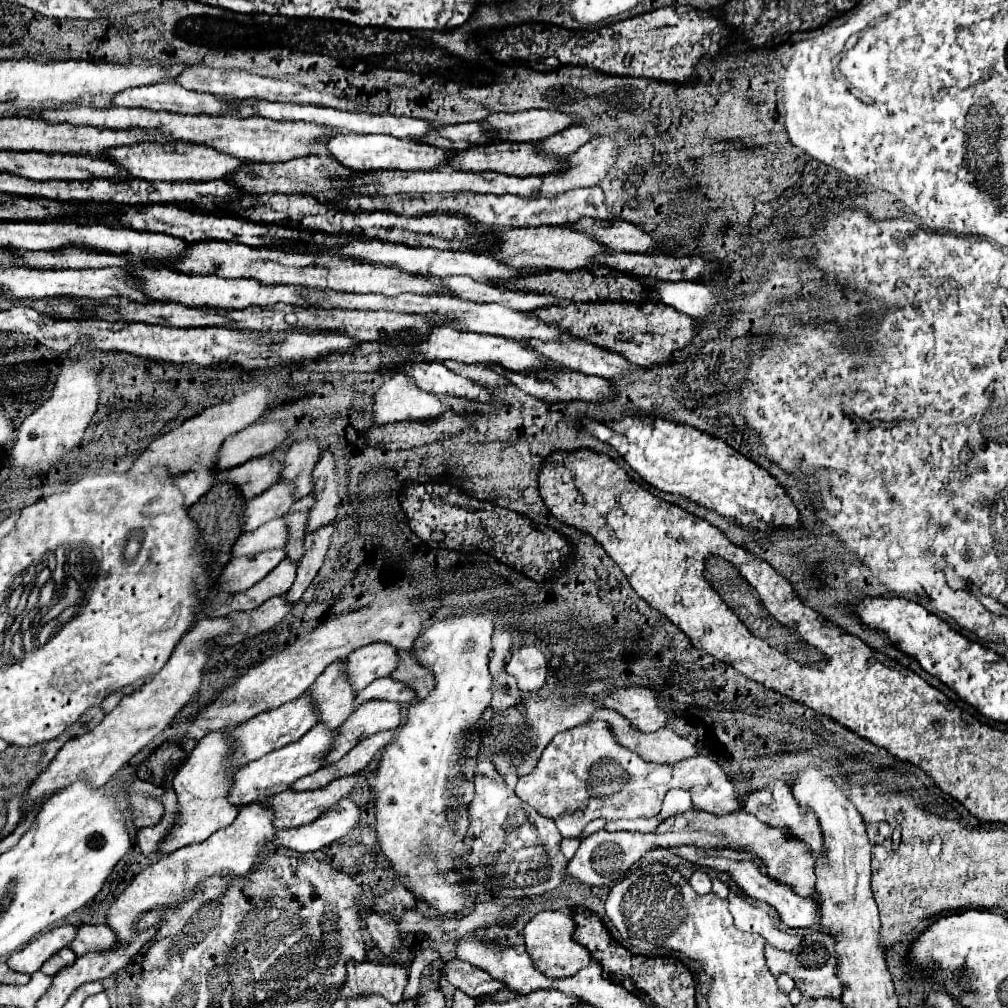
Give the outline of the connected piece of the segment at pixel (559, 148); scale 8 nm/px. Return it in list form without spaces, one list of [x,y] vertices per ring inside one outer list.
[[[571,126],[565,132],[559,132],[555,136],[549,136],[543,142],[537,142],[539,150],[545,150],[549,154],[557,154],[557,156],[567,156],[573,154],[575,150],[579,150],[583,144],[587,144],[595,134],[585,128],[585,126]]]

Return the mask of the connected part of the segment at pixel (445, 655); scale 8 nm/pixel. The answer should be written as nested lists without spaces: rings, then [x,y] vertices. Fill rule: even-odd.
[[[461,614],[441,618],[431,622],[431,626],[417,638],[413,654],[417,656],[417,660],[421,660],[421,664],[433,668],[437,688],[425,700],[411,702],[407,724],[401,728],[399,738],[387,744],[377,766],[377,776],[371,778],[371,792],[375,796],[377,806],[377,836],[381,842],[381,850],[391,860],[395,874],[407,876],[407,890],[421,896],[441,914],[451,916],[457,914],[465,902],[465,888],[457,884],[469,880],[471,876],[465,876],[461,872],[461,868],[467,872],[467,866],[461,860],[463,852],[453,852],[453,840],[457,840],[457,836],[453,836],[455,828],[449,828],[449,818],[445,816],[445,812],[449,810],[445,806],[449,806],[449,800],[457,796],[457,788],[461,788],[461,782],[469,782],[465,780],[465,776],[461,776],[461,772],[457,772],[457,760],[461,760],[461,732],[469,728],[469,736],[473,736],[477,720],[491,702],[491,674],[487,664],[491,652],[493,620],[495,614]]]

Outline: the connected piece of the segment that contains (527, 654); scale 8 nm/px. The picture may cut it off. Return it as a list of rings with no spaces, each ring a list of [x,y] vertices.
[[[521,646],[513,652],[505,670],[515,676],[523,692],[533,692],[545,684],[547,660],[537,646]]]

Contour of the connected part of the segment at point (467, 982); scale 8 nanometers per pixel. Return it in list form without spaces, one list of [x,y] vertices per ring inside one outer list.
[[[447,960],[441,966],[441,974],[447,978],[449,984],[453,984],[457,990],[477,998],[485,992],[495,992],[497,988],[503,988],[505,984],[499,980],[493,980],[487,972],[481,968],[463,962],[463,960]]]

